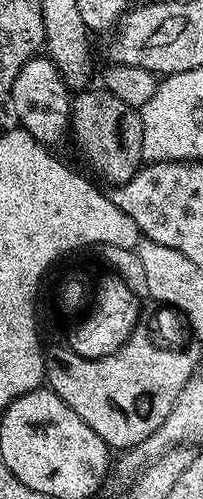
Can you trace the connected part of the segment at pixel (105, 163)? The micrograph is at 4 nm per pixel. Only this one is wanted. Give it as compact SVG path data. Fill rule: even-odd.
M87 88L77 91L73 95L72 105L70 108L70 128L72 131L72 142L78 145L80 153L86 157L86 162L103 178L104 181L110 182L111 187L124 184L136 176L136 172L141 170L144 165L142 153L144 152L144 128L142 127L141 113L135 107L124 104L120 96L112 96L104 88Z

